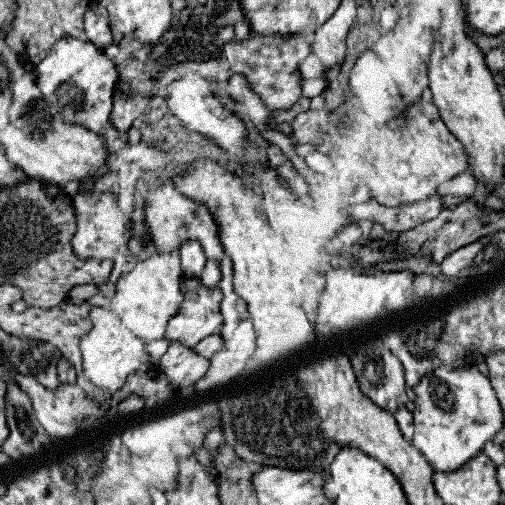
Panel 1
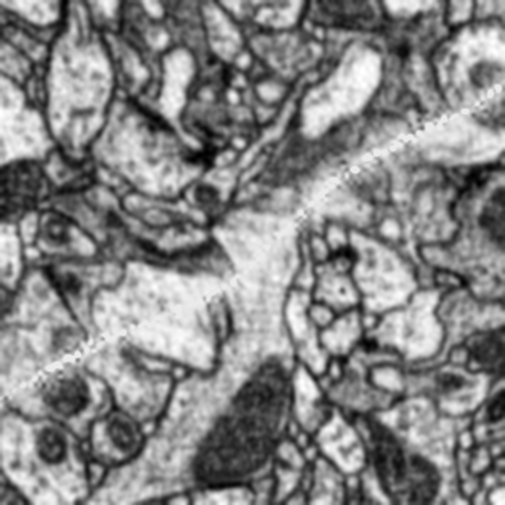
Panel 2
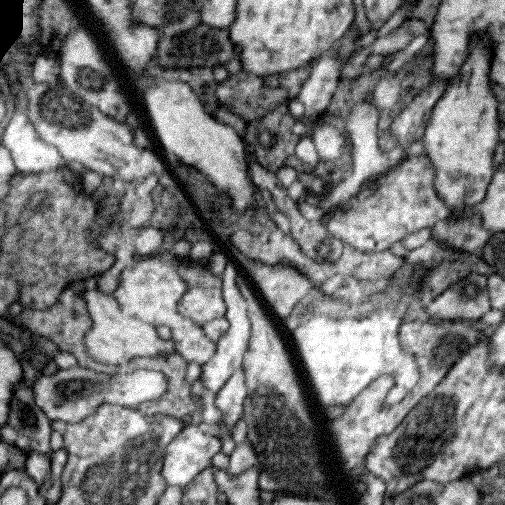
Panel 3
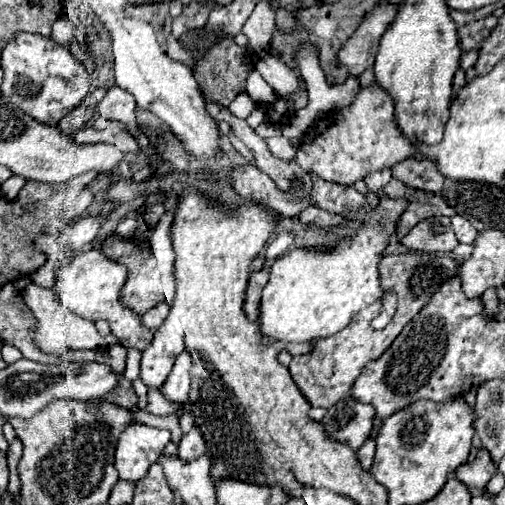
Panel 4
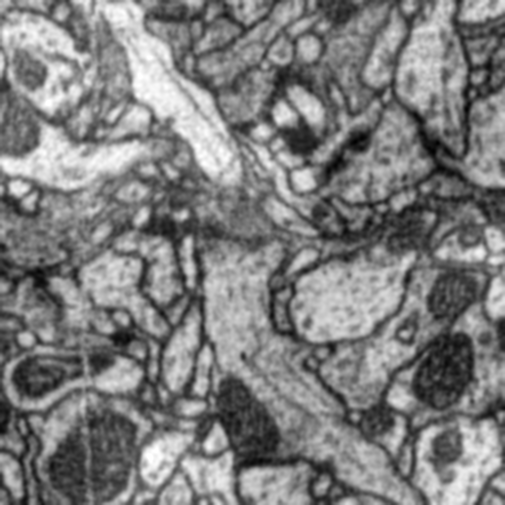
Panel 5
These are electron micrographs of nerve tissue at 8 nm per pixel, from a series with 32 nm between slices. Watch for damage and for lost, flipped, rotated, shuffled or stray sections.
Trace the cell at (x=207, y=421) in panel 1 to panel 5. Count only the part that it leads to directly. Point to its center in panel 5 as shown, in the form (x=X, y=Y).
(x=219, y=439)

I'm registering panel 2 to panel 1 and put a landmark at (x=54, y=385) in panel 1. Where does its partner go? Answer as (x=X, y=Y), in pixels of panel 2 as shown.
(x=470, y=369)

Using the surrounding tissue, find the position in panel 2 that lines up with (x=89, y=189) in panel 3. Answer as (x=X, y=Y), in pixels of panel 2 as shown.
(x=460, y=188)

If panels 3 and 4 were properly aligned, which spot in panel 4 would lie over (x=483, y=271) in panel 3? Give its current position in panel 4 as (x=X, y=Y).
(x=445, y=214)

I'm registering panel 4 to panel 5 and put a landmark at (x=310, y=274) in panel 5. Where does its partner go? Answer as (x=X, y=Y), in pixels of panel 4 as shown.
(x=290, y=257)

